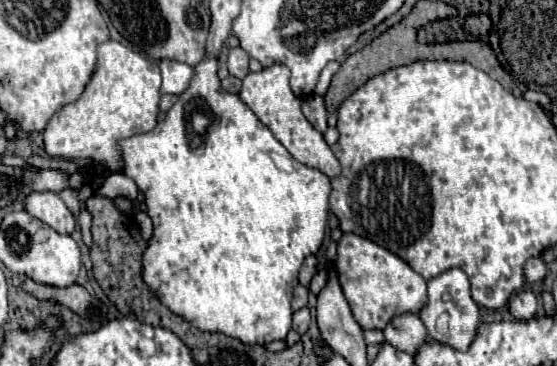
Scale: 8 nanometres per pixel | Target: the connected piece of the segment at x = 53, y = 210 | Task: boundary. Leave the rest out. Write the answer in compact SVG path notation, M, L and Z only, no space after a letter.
M31 192L25 198L25 210L57 232L71 234L75 228L75 218L71 210L55 192Z

